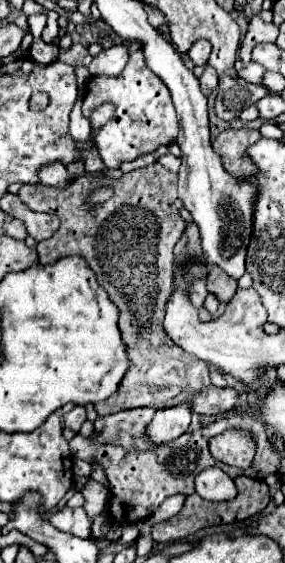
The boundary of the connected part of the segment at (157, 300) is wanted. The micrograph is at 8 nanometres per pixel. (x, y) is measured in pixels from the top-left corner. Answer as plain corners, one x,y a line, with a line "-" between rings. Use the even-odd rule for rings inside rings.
156,162
152,166
132,170
120,180
106,176
82,176
62,190
42,184
22,186
18,190
20,200
30,210
50,212
60,218
58,232
50,240
38,242
38,260
42,264
52,264
64,256
84,256
96,274
98,284
106,288
110,300
118,306
118,328
122,330
122,342
126,344
130,370
126,372
126,378
122,378
118,392
112,394
106,402
96,404
98,416
108,416
140,406
170,408
176,406
178,400
192,400
196,414
214,416
232,410
236,404
234,390
224,388
218,396
218,390
212,386
208,376
208,364
176,346
162,328
164,308
172,294
174,280
172,248
186,228
174,206
176,180
178,176
174,172
-
97,186
109,186
114,194
96,208
90,208
88,196
-
204,390
212,392
202,396

